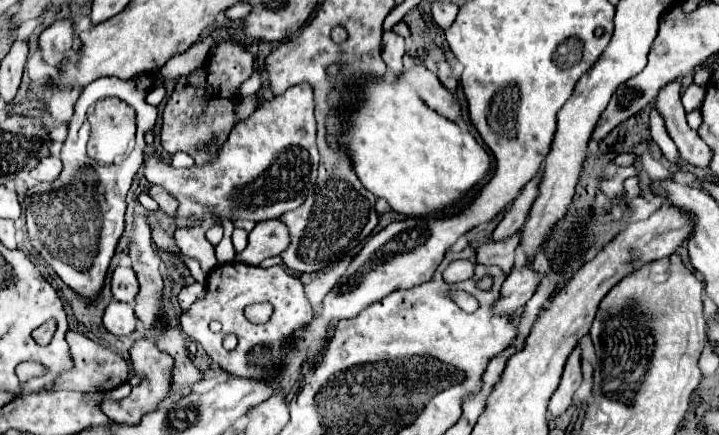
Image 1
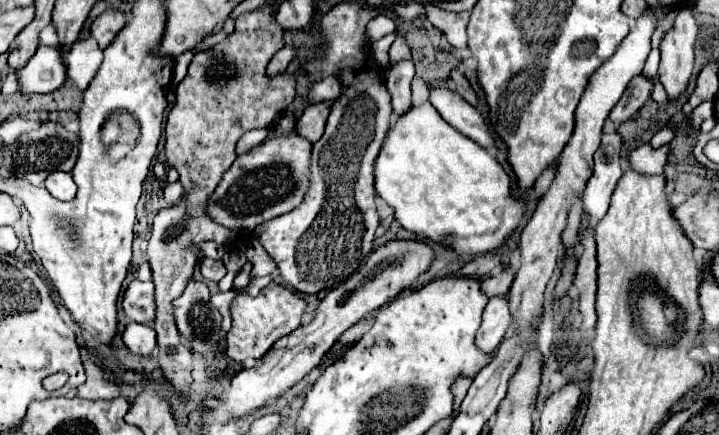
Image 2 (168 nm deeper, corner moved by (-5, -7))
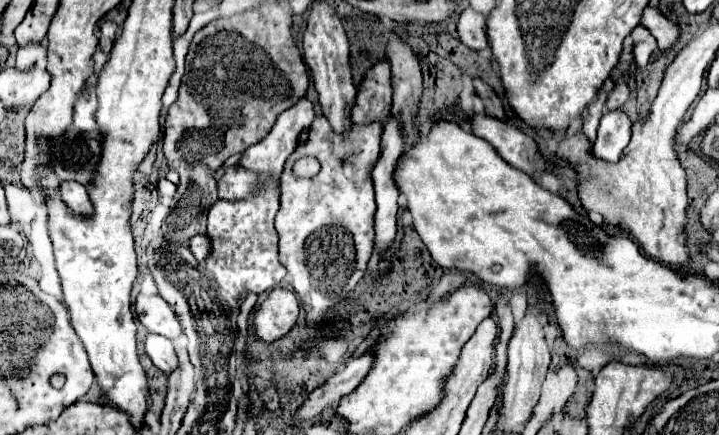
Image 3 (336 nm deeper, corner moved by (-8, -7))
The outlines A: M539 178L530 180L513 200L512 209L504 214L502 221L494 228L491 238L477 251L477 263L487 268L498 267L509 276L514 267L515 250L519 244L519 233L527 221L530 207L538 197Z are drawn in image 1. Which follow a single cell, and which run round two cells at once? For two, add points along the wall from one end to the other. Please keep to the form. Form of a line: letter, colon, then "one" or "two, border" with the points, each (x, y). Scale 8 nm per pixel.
A: two, border (518, 234), (516, 233), (501, 240), (490, 240)

